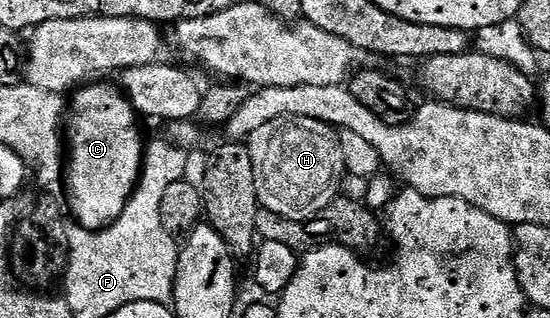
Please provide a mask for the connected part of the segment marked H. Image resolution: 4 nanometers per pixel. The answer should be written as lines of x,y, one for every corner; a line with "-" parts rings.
307,116
271,120
249,134
247,145
255,168
260,209
306,223
320,216
342,193
341,181
347,178
345,150
341,147
341,134
327,123

